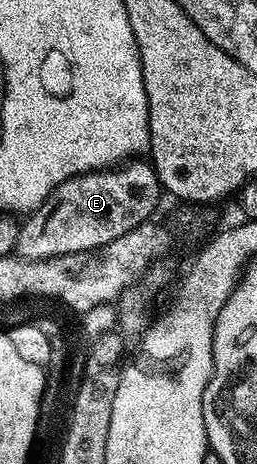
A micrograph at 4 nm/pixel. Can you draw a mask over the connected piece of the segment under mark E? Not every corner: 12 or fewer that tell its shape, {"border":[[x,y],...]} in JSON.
{"border":[[152,163],[67,178],[24,217],[16,255],[102,248],[163,197]]}

